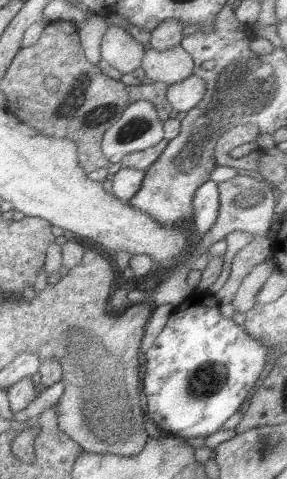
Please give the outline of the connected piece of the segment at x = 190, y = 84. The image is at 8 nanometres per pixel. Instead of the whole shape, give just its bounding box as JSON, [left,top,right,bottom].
[167,76,207,112]

